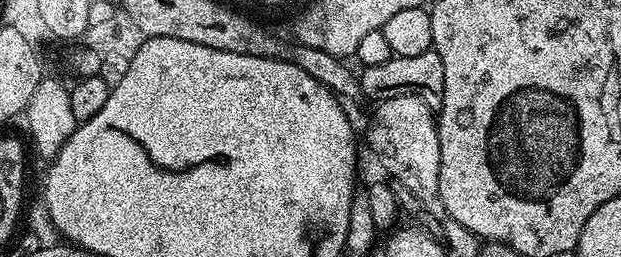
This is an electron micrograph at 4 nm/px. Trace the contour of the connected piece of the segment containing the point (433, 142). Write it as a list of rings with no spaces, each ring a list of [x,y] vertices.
[[[396,96],[381,99],[366,132],[366,140],[378,158],[381,166],[395,179],[399,187],[404,186],[411,196],[422,206],[422,211],[427,217],[439,222],[447,219],[446,209],[440,200],[440,144],[435,111],[428,108],[424,100],[416,96]]]

